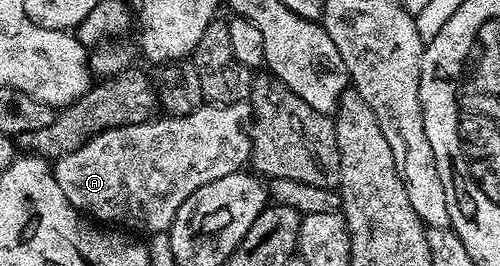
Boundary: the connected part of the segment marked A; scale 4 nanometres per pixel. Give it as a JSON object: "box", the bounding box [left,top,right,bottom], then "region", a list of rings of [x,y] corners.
{"box":[55,101,252,235],"region":[[[243,101],[233,105],[205,103],[181,117],[164,115],[146,123],[106,129],[95,133],[74,151],[55,158],[56,182],[73,207],[97,222],[128,231],[141,229],[144,235],[167,233],[174,223],[174,215],[178,215],[178,207],[182,207],[198,187],[214,183],[214,179],[222,179],[222,175],[241,172],[249,164],[252,139],[246,126],[251,116],[251,104]]]}

